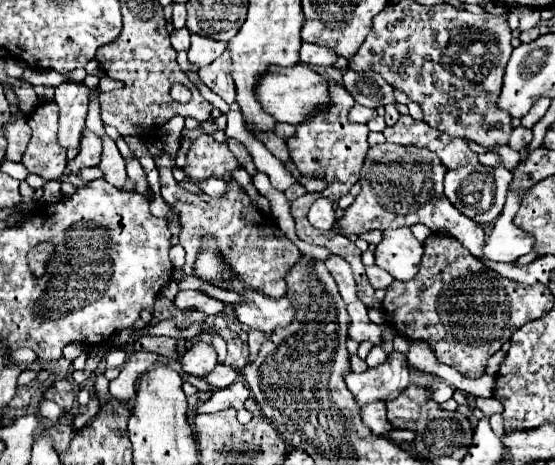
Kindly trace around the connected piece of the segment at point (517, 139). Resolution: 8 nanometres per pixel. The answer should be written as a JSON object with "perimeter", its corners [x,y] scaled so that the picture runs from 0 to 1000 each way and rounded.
{"perimeter":[[[933,271],[933,275],[923,280],[923,292],[919,292],[915,314],[926,318],[926,323],[937,323],[937,318],[944,318],[955,301],[959,301],[959,280],[955,280],[955,275],[944,275],[944,271]]]}

